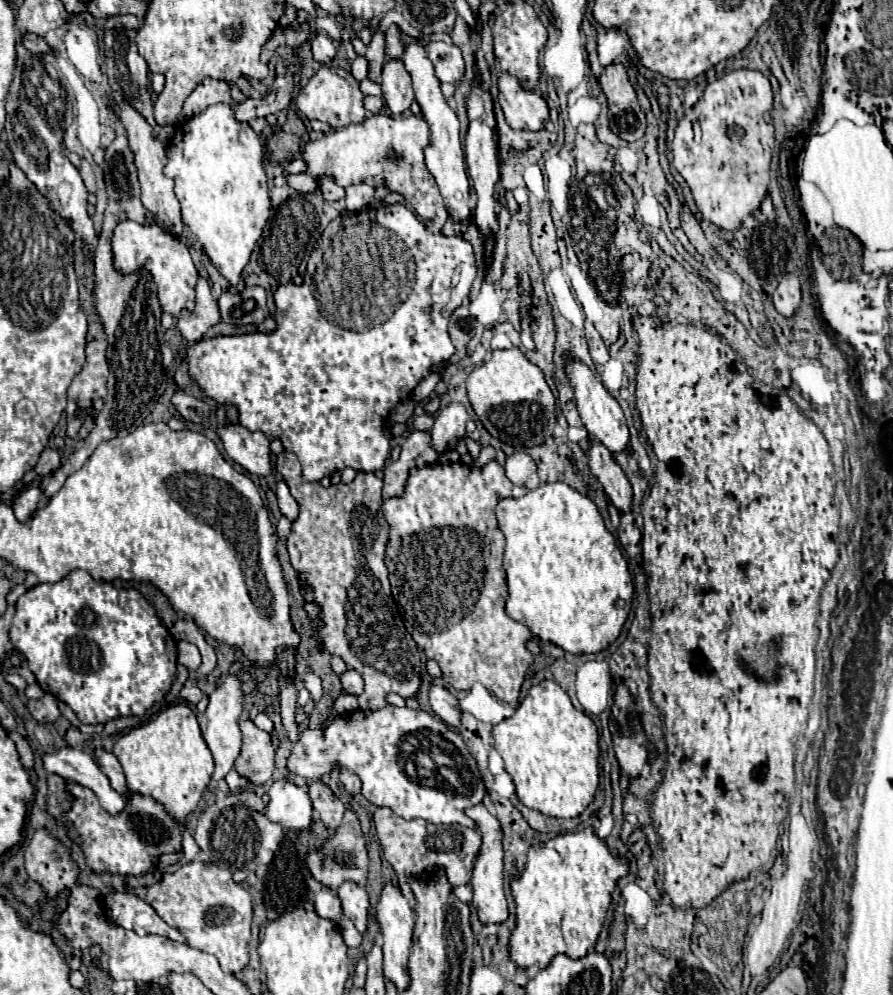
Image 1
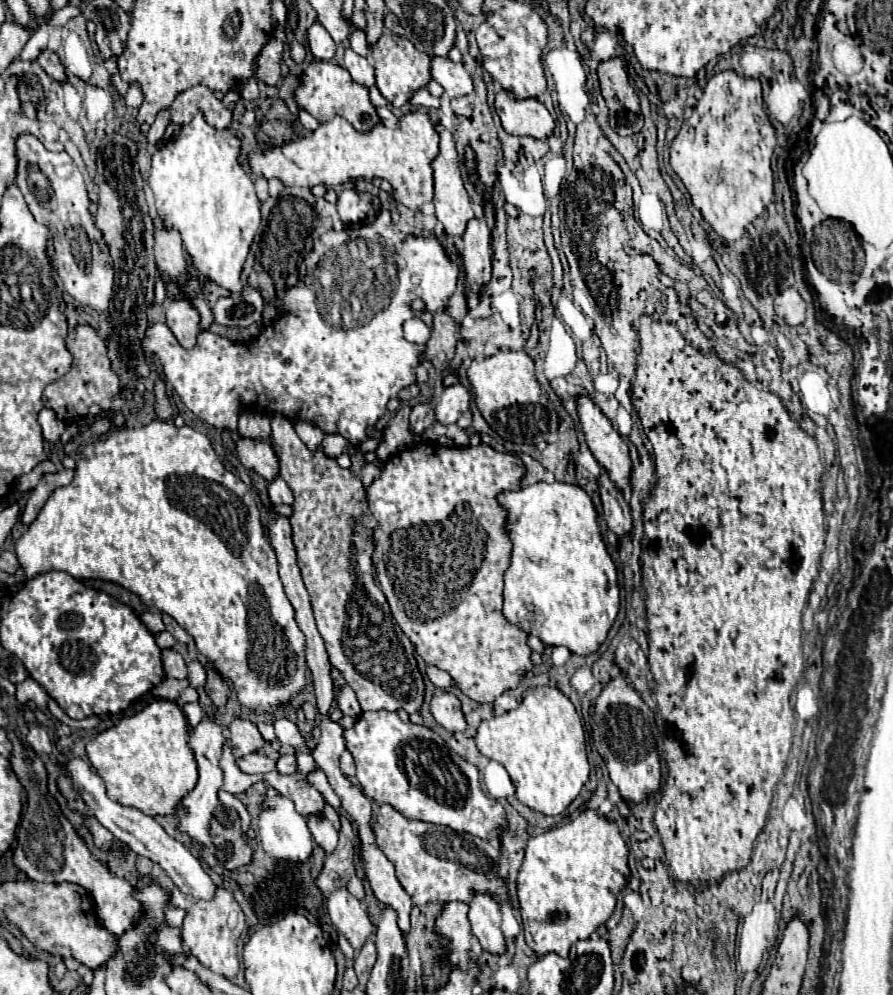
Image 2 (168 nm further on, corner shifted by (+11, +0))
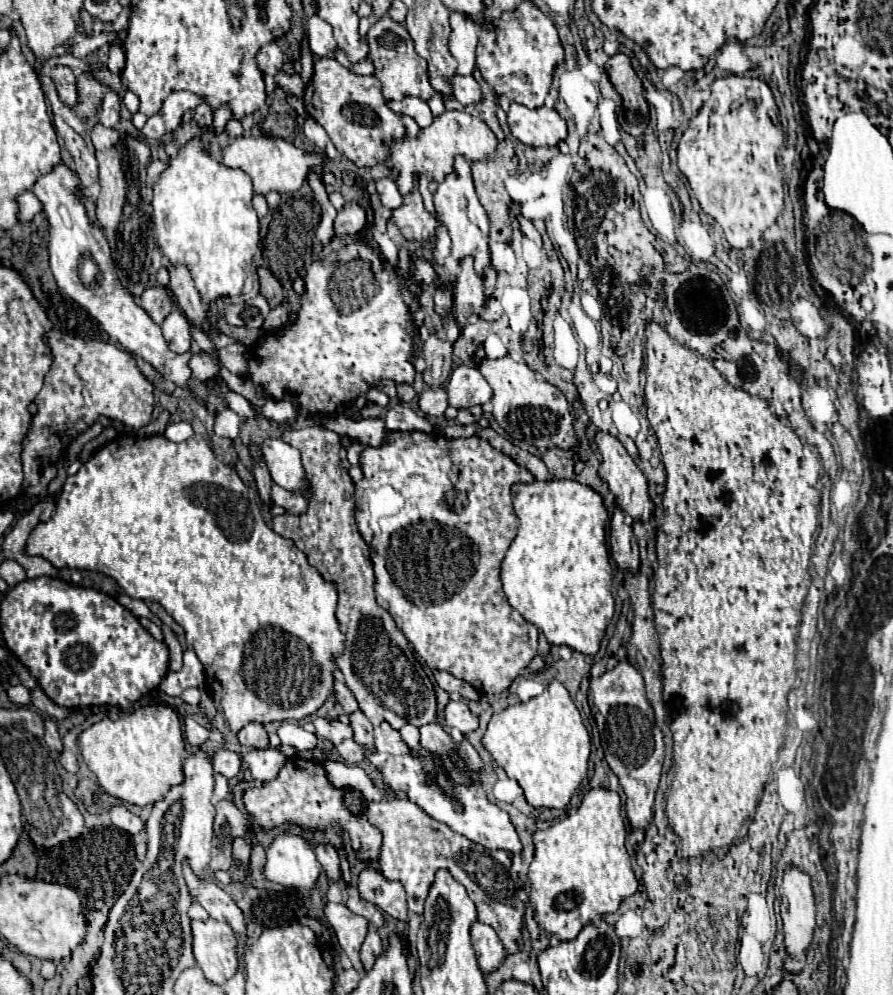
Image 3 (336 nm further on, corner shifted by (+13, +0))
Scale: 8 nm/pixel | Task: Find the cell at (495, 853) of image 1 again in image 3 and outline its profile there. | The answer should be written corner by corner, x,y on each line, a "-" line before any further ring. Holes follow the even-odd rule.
475,921
471,925
471,943
477,953
477,961
483,973
497,969
505,959
505,947
491,925

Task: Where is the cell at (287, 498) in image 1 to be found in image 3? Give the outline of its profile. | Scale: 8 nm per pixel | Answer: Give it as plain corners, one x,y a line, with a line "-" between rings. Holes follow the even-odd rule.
273,485
271,495
273,495
275,505
285,507
287,513
299,515
299,513
303,513
307,509
307,499
301,493
297,493
297,491
289,491
289,489
283,489
279,485

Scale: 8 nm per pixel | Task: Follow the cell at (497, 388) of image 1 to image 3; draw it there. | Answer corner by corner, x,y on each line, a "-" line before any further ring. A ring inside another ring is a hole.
509,355
495,361
483,359
479,363
479,371
493,389
491,413
499,423
499,427
511,439
535,445
539,451
545,451
549,447
571,449
577,443
573,433
573,417
569,413
565,395
557,387
549,385
547,381
537,379
537,375
523,361
519,363

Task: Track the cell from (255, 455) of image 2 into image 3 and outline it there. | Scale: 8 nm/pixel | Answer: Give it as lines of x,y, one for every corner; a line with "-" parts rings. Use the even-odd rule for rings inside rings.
265,439
261,443
261,457
279,487
299,491
309,497
301,457
295,447
281,439

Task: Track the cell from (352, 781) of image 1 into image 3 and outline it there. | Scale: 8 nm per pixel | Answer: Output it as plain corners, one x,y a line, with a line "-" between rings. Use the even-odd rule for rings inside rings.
345,739
343,743
337,745
339,749
339,755
343,757
343,761
347,765
359,765
363,761
363,753
361,753
361,747
353,741
353,739

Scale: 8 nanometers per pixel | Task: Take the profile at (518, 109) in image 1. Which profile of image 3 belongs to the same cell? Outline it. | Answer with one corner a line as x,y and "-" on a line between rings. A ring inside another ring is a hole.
511,103
507,111
507,123
515,139
525,145
557,145
567,137
567,125
555,109
537,107
527,109
525,105

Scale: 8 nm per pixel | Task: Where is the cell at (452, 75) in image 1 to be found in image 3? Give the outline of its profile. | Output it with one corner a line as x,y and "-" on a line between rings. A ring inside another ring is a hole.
453,75
453,77
447,79
447,83
449,83
451,89
453,89
453,97
455,97
459,103
463,103
463,105
477,103
477,101
481,99
481,87
479,87
479,83
477,83
471,75
467,75
467,77
463,77
463,75

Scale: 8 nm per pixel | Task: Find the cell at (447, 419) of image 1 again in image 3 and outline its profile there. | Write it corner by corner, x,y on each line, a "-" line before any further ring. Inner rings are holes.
475,363
459,365
451,373
449,385
445,389
447,389
447,401
455,409
483,405
491,399
491,387
483,379

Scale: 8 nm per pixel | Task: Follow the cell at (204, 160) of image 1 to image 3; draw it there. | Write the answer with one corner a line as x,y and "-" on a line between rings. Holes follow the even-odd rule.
193,137
177,153
177,157
167,159
167,169
153,183
153,231
155,239
163,249
163,255
173,265
185,265
191,271
201,301
209,305
223,295
239,295
243,291
245,279
251,273
253,253
261,242
259,217
251,205
253,187
251,179
243,171
231,171
221,161
211,157
209,145
203,139

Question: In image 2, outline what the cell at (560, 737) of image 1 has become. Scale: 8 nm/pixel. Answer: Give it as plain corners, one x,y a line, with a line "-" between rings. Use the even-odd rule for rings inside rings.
541,687
527,695
517,709
483,721
475,743
485,757
507,769
517,787
517,799
545,815
563,813
589,779
581,719
569,697
555,687

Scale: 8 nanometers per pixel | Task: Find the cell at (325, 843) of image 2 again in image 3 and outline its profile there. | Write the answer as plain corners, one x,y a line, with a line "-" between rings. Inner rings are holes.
315,845
315,855
317,861
321,863
323,871
329,875
331,881
337,881
341,877
341,869
339,869
339,855
335,851
333,845

